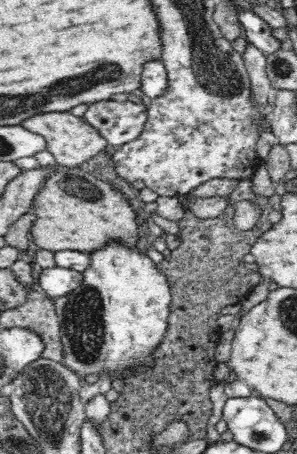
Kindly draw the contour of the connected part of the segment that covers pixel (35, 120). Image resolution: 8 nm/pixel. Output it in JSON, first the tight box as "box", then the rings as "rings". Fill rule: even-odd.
{"box":[20,111,108,166],"rings":[[[70,111],[32,114],[30,118],[22,120],[20,125],[44,137],[45,149],[52,153],[57,165],[81,166],[92,156],[102,154],[108,145],[107,140],[93,126],[90,126],[84,117],[75,116]]]}

